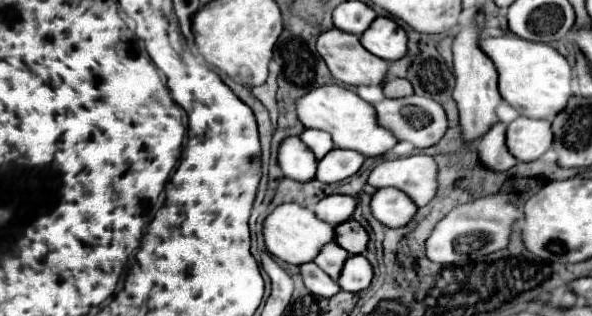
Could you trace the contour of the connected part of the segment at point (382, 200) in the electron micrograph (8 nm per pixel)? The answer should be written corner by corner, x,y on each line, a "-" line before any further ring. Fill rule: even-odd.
377,189
371,197
371,213
377,221
381,221
385,227
405,227
411,219
417,207
405,193
399,193
399,189

